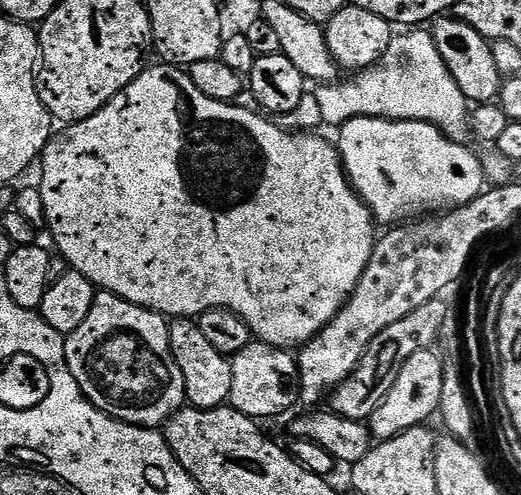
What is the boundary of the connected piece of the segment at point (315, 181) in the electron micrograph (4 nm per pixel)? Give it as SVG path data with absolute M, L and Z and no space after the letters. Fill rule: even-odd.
M158 63L158 64L159 64L159 65L155 65L155 66L153 66L153 67L152 67L152 69L151 69L151 66L150 66L150 67L147 67L147 68L144 68L144 70L143 70L143 72L141 72L141 73L139 73L139 74L138 74L138 75L136 75L136 76L135 76L135 78L134 78L134 79L133 79L133 83L129 83L129 84L128 84L128 85L127 85L127 86L126 86L126 87L125 87L125 88L124 88L124 89L123 89L123 90L122 90L122 91L120 91L120 93L119 93L119 94L117 94L117 96L116 96L116 97L114 97L114 99L113 99L113 100L111 100L111 101L110 101L110 103L108 103L108 104L107 104L107 106L105 106L105 108L104 108L104 109L98 109L98 111L97 111L97 112L96 112L96 113L95 113L95 114L93 114L93 115L92 115L92 116L91 116L91 117L90 117L90 118L89 118L89 119L85 119L85 120L84 120L84 121L76 121L76 122L74 122L74 123L71 123L71 124L68 124L68 125L67 125L67 126L66 126L66 128L64 128L64 129L67 129L67 130L65 130L65 131L64 131L64 133L63 133L63 134L61 134L61 135L60 135L60 137L59 137L59 134L58 134L58 136L56 136L56 137L55 137L55 138L54 138L54 140L52 140L52 142L51 142L51 144L50 144L50 145L48 145L48 146L47 146L47 148L46 148L46 149L44 149L44 150L43 150L43 156L42 156L42 158L41 158L41 166L42 166L42 165L43 165L43 182L38 182L38 185L37 185L37 188L39 188L39 190L40 190L40 191L41 191L41 195L42 195L42 196L43 196L43 198L44 198L44 199L45 199L45 215L46 215L46 216L47 216L47 224L46 224L46 228L47 228L47 229L48 229L48 230L50 230L50 229L51 229L51 237L52 237L52 239L53 239L53 240L55 240L55 245L56 245L56 246L55 246L55 245L54 245L54 248L55 248L55 249L56 249L56 250L57 250L57 253L58 253L58 249L57 249L57 248L59 248L59 253L60 253L60 255L61 255L61 256L63 256L63 257L64 257L64 259L65 259L65 260L67 260L67 261L68 261L68 263L69 263L69 264L71 264L71 265L68 265L68 266L70 266L70 268L71 268L71 269L72 269L72 270L74 270L74 272L76 272L76 273L84 273L84 275L86 275L86 277L87 277L87 278L88 278L88 279L89 279L89 280L90 280L90 281L92 281L92 282L93 282L93 283L94 283L94 285L95 285L95 286L96 286L96 287L98 287L98 288L99 288L99 289L100 289L100 290L103 290L103 291L106 291L106 292L108 292L108 293L116 293L116 295L118 295L118 296L119 296L119 297L120 297L120 298L121 298L121 299L125 299L125 300L126 300L126 301L128 301L128 302L129 302L129 303L133 303L133 304L134 304L134 305L139 305L139 306L140 306L140 307L142 307L142 308L143 308L143 309L151 309L151 310L152 310L152 311L153 311L153 312L154 312L154 313L162 313L162 314L163 314L163 316L164 316L164 317L166 317L166 318L168 318L168 319L195 319L195 318L198 318L198 316L199 316L199 314L200 314L200 313L204 313L204 312L205 312L205 311L209 311L209 310L210 310L210 309L231 309L231 310L233 310L233 311L234 311L234 313L236 313L236 314L237 314L237 315L241 315L241 316L242 316L242 317L243 317L243 318L244 318L244 319L245 319L245 323L249 323L249 327L250 327L250 328L251 328L251 332L252 332L252 334L254 334L254 336L255 336L255 337L256 337L256 338L258 338L258 340L259 340L259 341L260 341L260 342L262 342L262 344L265 344L265 345L275 345L275 346L277 346L277 348L279 348L279 349L286 349L286 350L288 350L288 351L291 351L291 350L294 350L294 349L295 349L295 348L296 348L296 347L302 347L302 346L304 346L304 345L306 345L306 344L307 344L307 342L309 342L309 341L311 341L311 340L313 340L313 339L314 339L314 337L316 337L316 335L317 335L317 334L318 334L318 333L320 333L320 331L322 331L322 330L323 330L323 329L324 329L324 328L325 328L325 326L326 326L326 325L328 325L328 324L329 324L329 322L331 322L331 320L332 320L332 319L334 319L334 317L336 317L336 315L338 315L338 313L340 313L340 312L341 312L341 311L342 311L342 309L343 309L343 307L344 307L344 305L346 305L346 304L347 304L347 300L348 300L348 299L349 299L349 298L350 298L350 297L351 297L351 292L352 292L352 291L354 291L354 289L355 289L355 288L356 288L356 287L357 287L357 283L358 283L358 282L359 282L359 280L360 280L360 279L361 279L361 275L362 275L362 274L363 274L363 272L364 272L364 271L365 271L365 267L366 267L366 266L367 266L367 264L368 264L368 263L369 263L369 259L370 259L370 258L371 258L371 256L372 256L372 255L373 255L373 251L374 251L374 250L375 250L375 242L376 242L376 240L377 240L377 232L376 232L376 233L375 233L375 228L377 228L377 222L376 222L376 220L375 220L375 218L374 218L374 217L372 217L372 215L371 215L371 208L369 208L369 207L368 207L368 206L367 206L367 205L366 205L366 203L365 203L365 202L364 202L364 201L362 201L362 199L360 199L360 197L359 197L359 195L358 195L358 193L356 193L356 192L355 192L355 190L354 190L354 189L352 189L352 187L351 187L351 182L350 182L350 181L348 181L348 179L347 179L347 174L346 174L346 173L344 173L344 171L343 171L343 163L342 163L342 160L341 160L341 158L340 158L340 155L339 155L339 150L338 150L338 148L336 148L336 146L335 146L335 145L334 145L334 144L332 144L332 142L331 142L331 145L330 145L330 143L329 143L329 142L327 142L327 141L326 141L326 139L325 139L325 138L323 138L323 137L314 137L314 135L313 135L313 134L311 134L311 133L307 133L307 134L303 134L303 133L282 133L282 131L281 131L281 130L279 130L279 129L278 129L278 127L277 127L277 126L275 126L275 125L274 125L274 123L273 123L273 122L271 122L271 121L266 121L266 119L267 119L267 120L271 120L271 119L268 119L268 118L267 118L267 117L266 117L266 116L264 116L264 114L263 114L263 113L262 113L262 112L259 112L259 111L256 111L256 110L255 110L255 109L254 109L254 108L252 108L252 109L253 109L253 110L251 110L251 109L242 109L242 107L241 107L241 106L242 106L242 104L239 104L239 103L232 103L232 102L229 102L229 101L218 101L218 100L217 100L217 99L209 99L209 95L201 95L201 91L197 91L197 83L193 83L193 79L192 79L192 78L191 78L191 75L190 75L190 72L187 72L187 71L184 71L184 70L183 70L183 69L182 69L182 68L179 68L179 67L176 67L176 66L174 66L174 65L169 65L169 64L166 64L166 63Z

